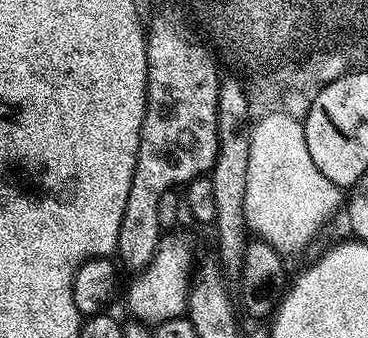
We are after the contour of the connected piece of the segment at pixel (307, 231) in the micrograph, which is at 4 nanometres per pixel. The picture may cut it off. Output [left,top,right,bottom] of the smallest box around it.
[244,113,342,247]

